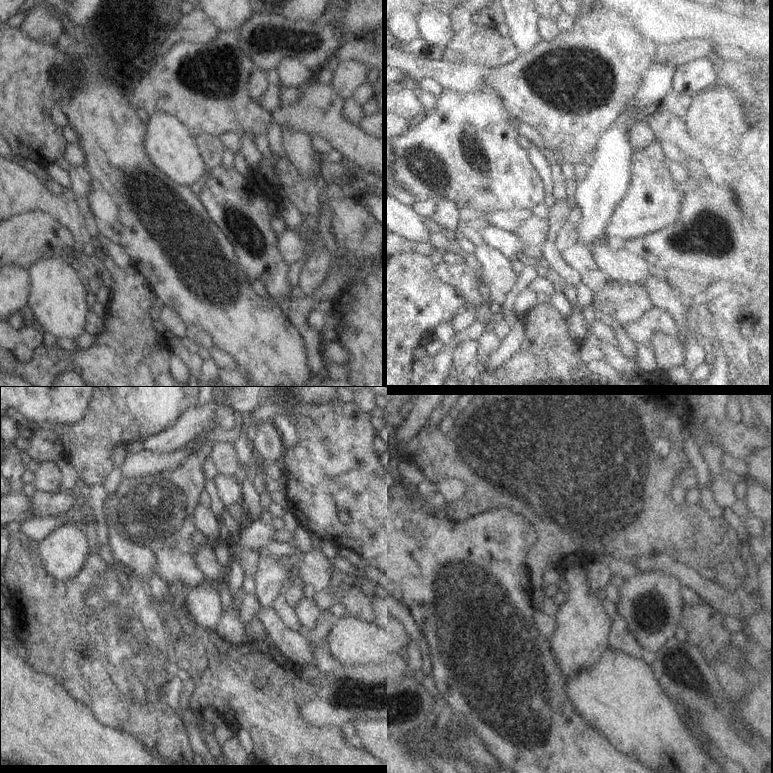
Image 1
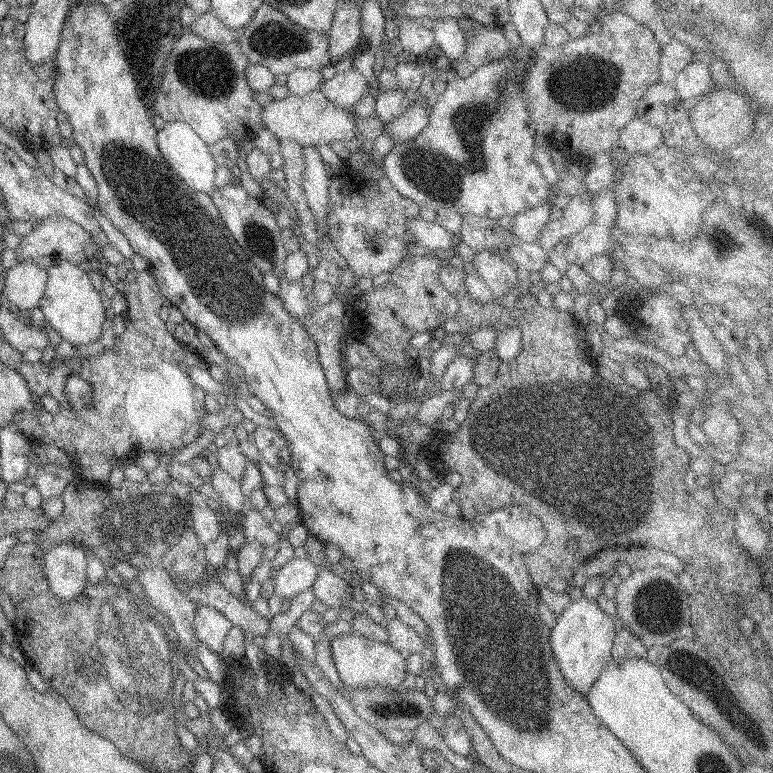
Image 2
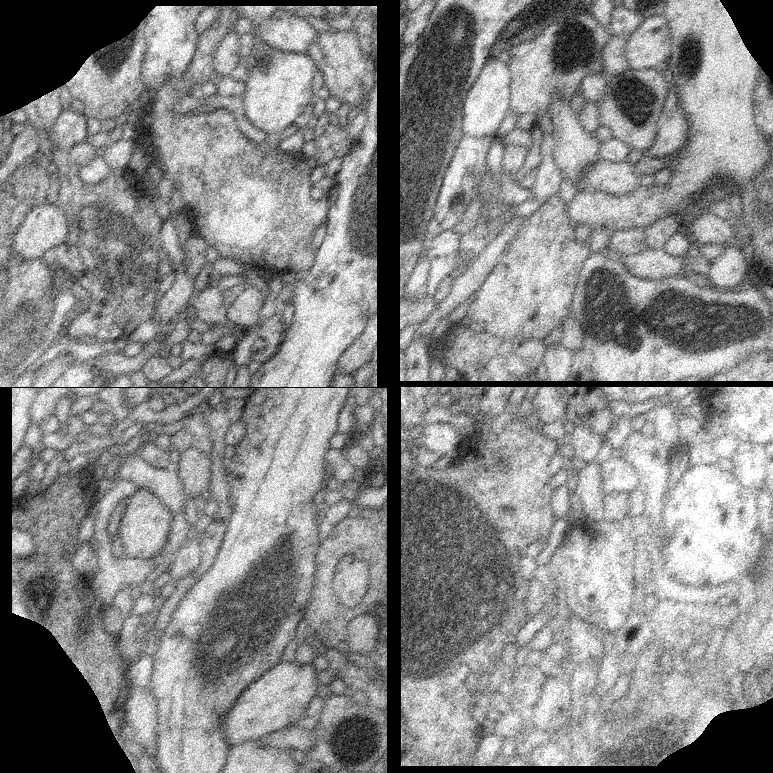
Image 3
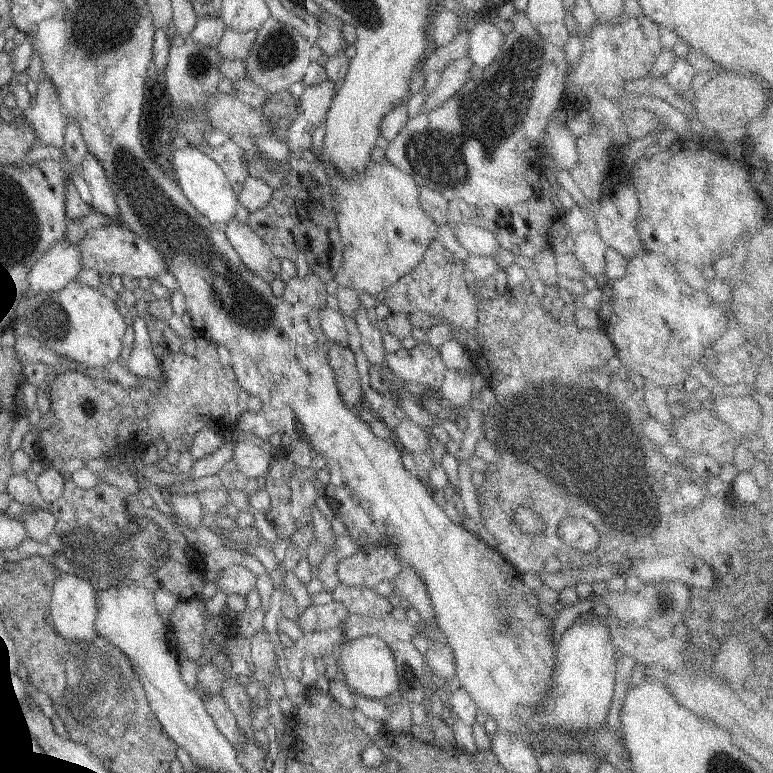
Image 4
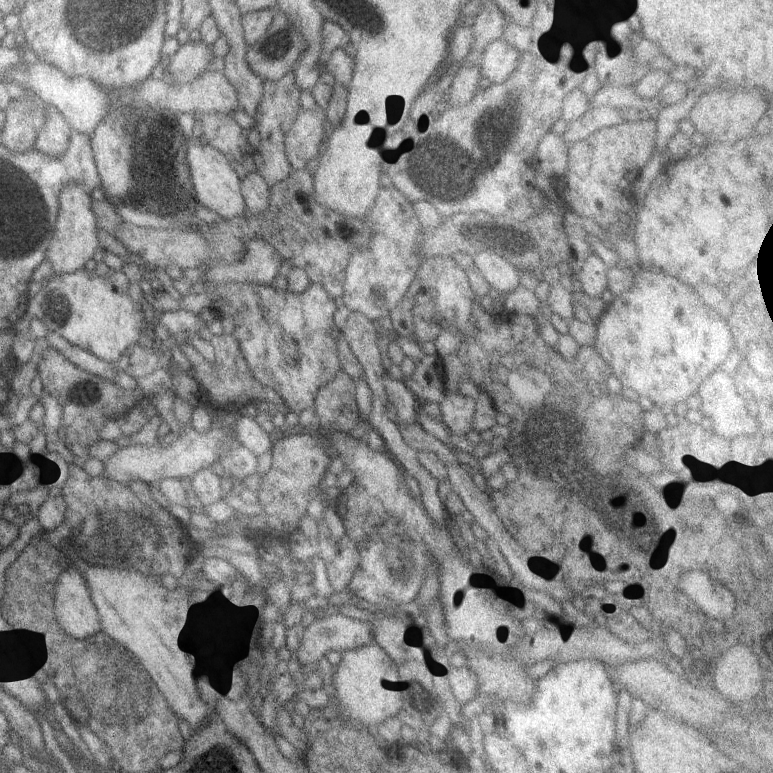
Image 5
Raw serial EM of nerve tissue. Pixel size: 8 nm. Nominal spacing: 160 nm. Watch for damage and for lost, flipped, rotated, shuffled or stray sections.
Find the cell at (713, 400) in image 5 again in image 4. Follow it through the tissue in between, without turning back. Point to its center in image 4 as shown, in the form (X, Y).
(741, 413)

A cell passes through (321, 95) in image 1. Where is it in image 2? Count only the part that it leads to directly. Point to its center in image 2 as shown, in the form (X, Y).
(311, 120)

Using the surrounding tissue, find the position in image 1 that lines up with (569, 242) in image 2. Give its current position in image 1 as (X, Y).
(565, 240)

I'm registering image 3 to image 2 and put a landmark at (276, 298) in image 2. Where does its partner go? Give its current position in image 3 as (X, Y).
(415, 239)

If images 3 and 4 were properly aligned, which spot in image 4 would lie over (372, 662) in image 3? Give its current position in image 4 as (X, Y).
(606, 542)

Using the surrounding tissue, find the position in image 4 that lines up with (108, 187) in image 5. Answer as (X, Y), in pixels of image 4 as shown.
(107, 200)

